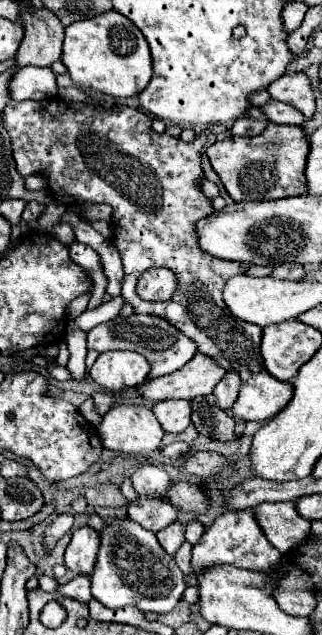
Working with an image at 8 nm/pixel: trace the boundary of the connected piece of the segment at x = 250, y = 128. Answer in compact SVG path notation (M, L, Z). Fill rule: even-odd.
M247 107L247 113L239 117L229 131L231 135L239 135L239 137L253 137L253 135L259 135L267 127L267 123L269 121L265 121L259 107Z

